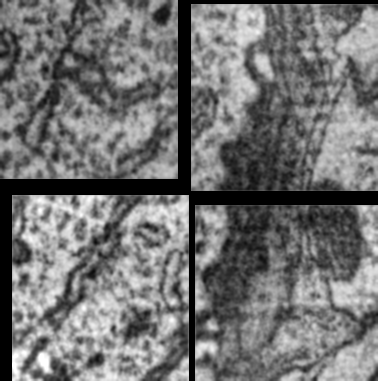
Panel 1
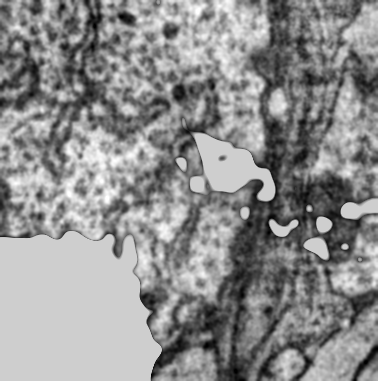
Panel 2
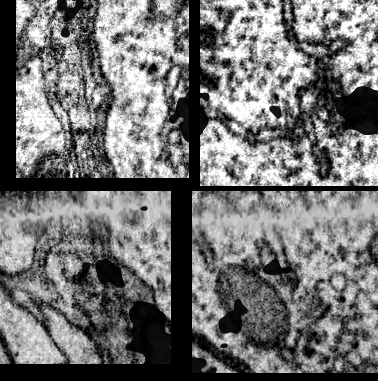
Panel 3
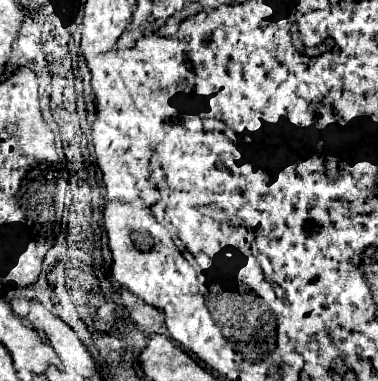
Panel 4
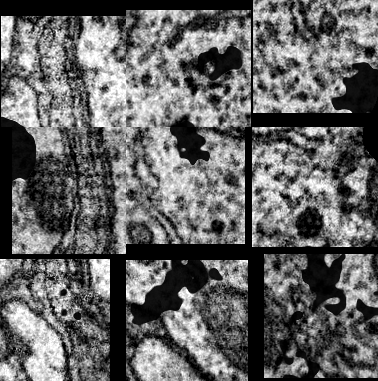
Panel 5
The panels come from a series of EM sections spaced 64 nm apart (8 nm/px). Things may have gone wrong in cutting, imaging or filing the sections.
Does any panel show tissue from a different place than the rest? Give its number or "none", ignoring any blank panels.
none

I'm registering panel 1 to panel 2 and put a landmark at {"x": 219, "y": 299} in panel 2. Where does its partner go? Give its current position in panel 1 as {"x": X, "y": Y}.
{"x": 224, "y": 313}

